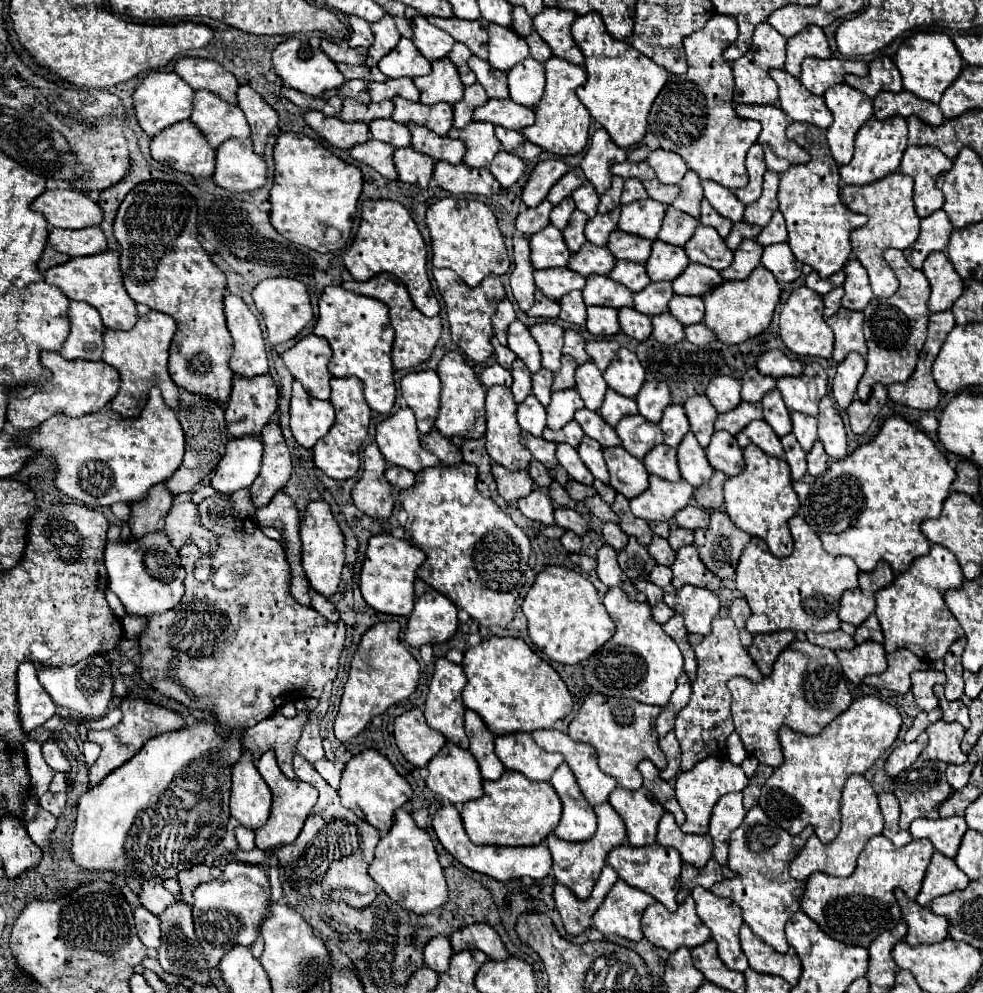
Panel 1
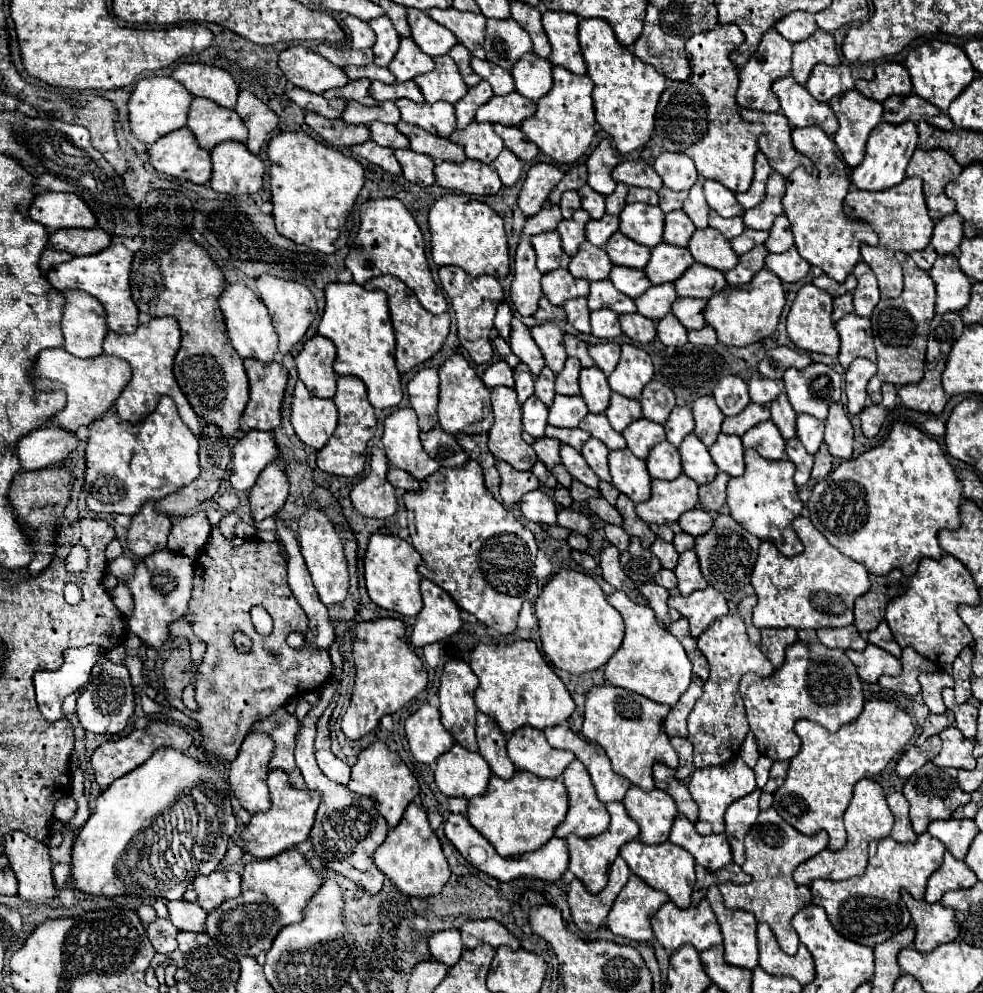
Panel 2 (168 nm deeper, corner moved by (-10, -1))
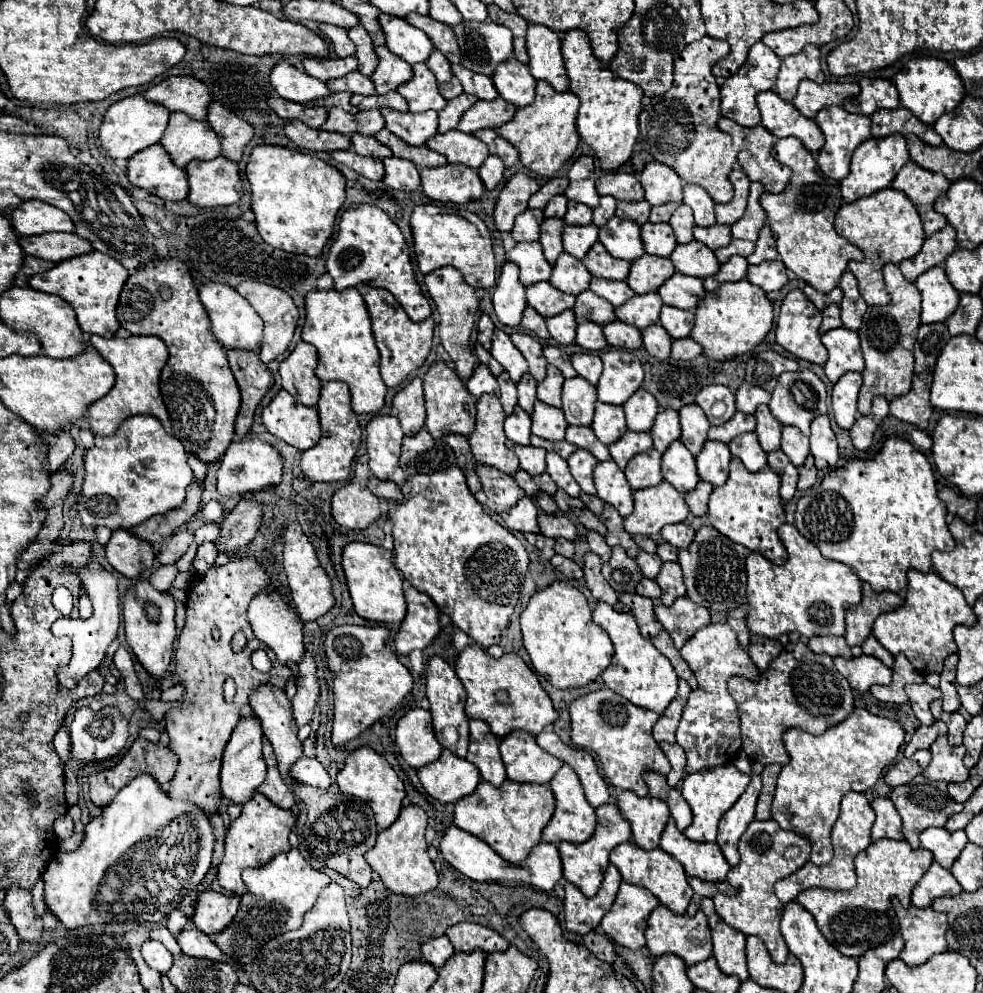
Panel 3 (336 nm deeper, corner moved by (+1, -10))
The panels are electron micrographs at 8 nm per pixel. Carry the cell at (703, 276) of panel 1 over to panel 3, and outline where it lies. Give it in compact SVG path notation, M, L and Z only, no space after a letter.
M677 274L677 276L669 278L659 288L659 294L661 294L663 302L669 304L669 306L683 308L683 310L693 310L697 306L697 302L701 298L705 298L707 292L703 288L703 280L701 278Z

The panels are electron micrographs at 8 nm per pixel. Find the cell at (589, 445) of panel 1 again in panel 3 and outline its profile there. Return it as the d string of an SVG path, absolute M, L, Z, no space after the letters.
M579 448L577 452L573 452L567 458L567 462L569 462L571 474L577 480L577 484L581 486L581 490L587 494L595 494L595 486L593 486L593 468L597 464L595 456L591 452Z

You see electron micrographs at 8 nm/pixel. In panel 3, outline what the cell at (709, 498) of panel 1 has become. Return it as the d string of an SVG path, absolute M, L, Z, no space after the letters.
M699 482L695 490L687 492L685 494L685 502L689 506L689 510L695 514L695 516L705 516L707 514L707 502L709 502L709 496L711 496L711 490L713 486L709 482Z

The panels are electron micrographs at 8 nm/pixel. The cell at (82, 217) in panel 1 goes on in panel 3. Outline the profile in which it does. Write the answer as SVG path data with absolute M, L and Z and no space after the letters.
M25 200L11 214L13 228L23 236L37 236L45 232L75 232L71 218L47 202Z

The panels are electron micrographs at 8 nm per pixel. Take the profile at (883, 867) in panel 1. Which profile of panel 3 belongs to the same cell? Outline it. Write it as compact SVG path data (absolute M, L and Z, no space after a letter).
M877 840L855 856L857 886L849 892L829 892L823 888L807 888L797 902L813 914L821 934L845 956L859 958L865 950L889 942L899 936L899 922L891 908L891 898L899 898L903 906L911 904L911 890L929 870L933 854L925 848L913 850L907 840Z

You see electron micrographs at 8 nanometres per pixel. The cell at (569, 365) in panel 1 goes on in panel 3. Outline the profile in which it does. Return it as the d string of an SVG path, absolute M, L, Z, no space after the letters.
M547 366L547 378L537 386L537 398L549 406L561 406L561 388L563 388L563 374L555 366Z

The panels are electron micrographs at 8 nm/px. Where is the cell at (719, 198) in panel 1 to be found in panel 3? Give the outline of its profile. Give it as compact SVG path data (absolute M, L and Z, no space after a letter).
M685 184L683 186L683 202L687 206L691 206L697 226L713 226L717 222L715 220L715 202L701 186Z

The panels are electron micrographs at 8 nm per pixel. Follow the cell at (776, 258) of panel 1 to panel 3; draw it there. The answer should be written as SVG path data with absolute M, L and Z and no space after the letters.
M771 260L771 262L757 264L757 266L749 266L747 280L755 286L761 286L765 292L781 290L789 282L787 268L781 260Z

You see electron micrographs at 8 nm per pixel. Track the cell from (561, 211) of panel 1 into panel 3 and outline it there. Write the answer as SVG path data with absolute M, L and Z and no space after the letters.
M563 194L553 196L543 212L545 212L545 218L563 218L567 212L567 198Z

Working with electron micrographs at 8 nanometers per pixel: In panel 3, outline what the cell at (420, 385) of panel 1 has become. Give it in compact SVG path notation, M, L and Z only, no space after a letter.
M413 378L405 388L401 388L395 398L393 406L399 412L399 422L403 426L405 436L413 436L425 424L425 404L423 404L423 380Z

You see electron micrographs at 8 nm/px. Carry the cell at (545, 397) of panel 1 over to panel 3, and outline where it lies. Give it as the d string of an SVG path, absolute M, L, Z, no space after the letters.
M525 374L521 378L521 382L517 384L517 390L519 390L519 406L523 410L527 410L527 414L533 412L533 404L537 400L537 382L533 380L531 374Z

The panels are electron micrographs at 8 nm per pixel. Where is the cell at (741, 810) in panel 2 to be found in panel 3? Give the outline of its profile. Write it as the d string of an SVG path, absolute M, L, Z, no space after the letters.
M751 774L751 784L741 794L741 798L723 814L723 818L719 822L717 844L723 852L723 856L727 858L729 866L733 866L733 868L739 864L737 842L743 836L743 832L747 830L749 822L755 818L755 802L757 802L759 790L761 790L761 778Z

